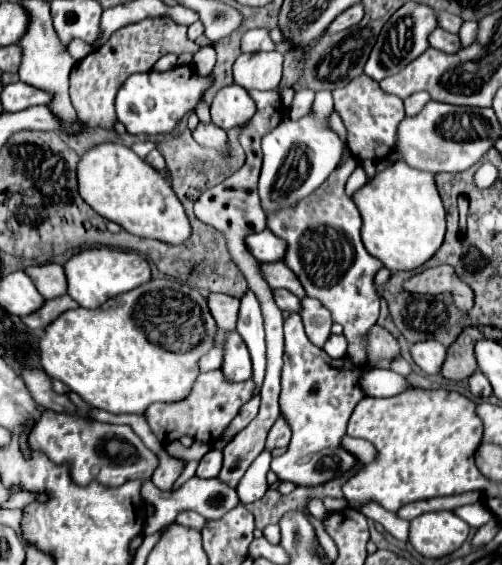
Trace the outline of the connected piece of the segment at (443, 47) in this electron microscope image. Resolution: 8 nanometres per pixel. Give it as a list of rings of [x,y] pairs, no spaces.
[[[437,28],[431,36],[429,36],[429,44],[441,52],[447,52],[447,54],[455,54],[459,52],[463,46],[459,42],[459,36],[457,34],[451,34],[451,32],[445,32],[443,28]]]

